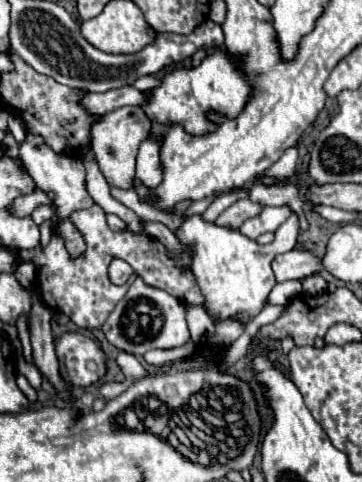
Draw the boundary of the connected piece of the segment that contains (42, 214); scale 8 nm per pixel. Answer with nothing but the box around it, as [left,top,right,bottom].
[32,205,54,225]

